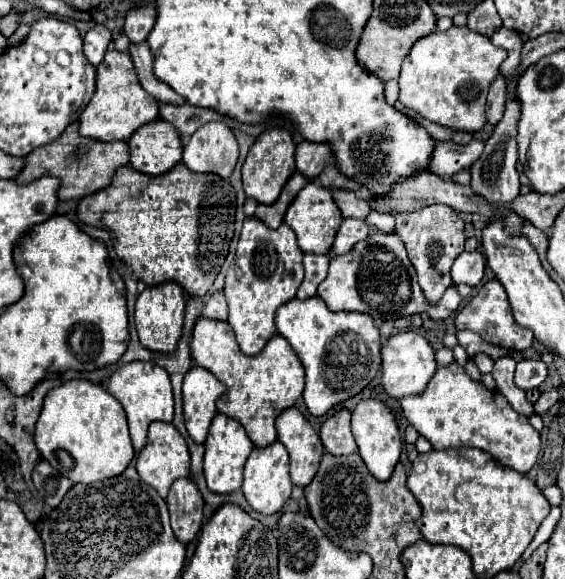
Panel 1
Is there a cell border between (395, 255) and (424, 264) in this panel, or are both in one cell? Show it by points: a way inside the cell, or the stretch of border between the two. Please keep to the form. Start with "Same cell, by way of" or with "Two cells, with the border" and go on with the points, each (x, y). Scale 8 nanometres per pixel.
Two cells, with the border (394, 232), (397, 232), (399, 239), (403, 242), (407, 255), (417, 272), (419, 285), (430, 304), (439, 304), (445, 291), (454, 284)

